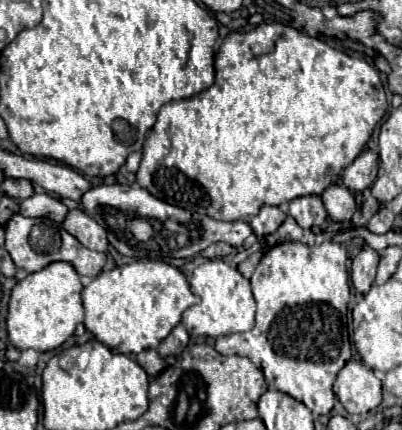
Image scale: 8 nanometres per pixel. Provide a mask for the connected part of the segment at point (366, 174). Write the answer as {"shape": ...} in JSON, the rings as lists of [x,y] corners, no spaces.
{"shape":[[[366,149],[354,163],[350,163],[342,173],[342,183],[352,193],[362,193],[370,189],[378,173],[378,155]]]}

